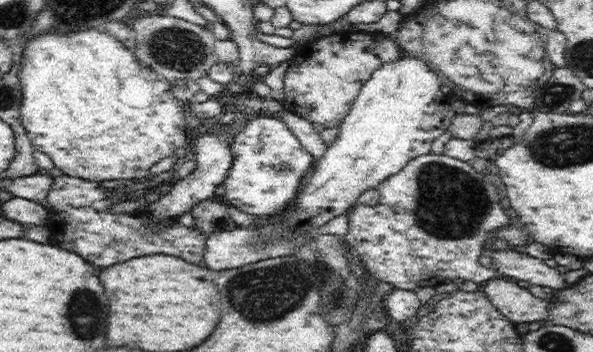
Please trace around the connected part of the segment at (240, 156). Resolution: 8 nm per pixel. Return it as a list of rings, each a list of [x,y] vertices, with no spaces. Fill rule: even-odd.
[[[277,114],[249,119],[246,126],[232,138],[230,151],[233,164],[222,182],[225,188],[222,200],[253,216],[271,218],[293,209],[295,198],[316,163]]]

